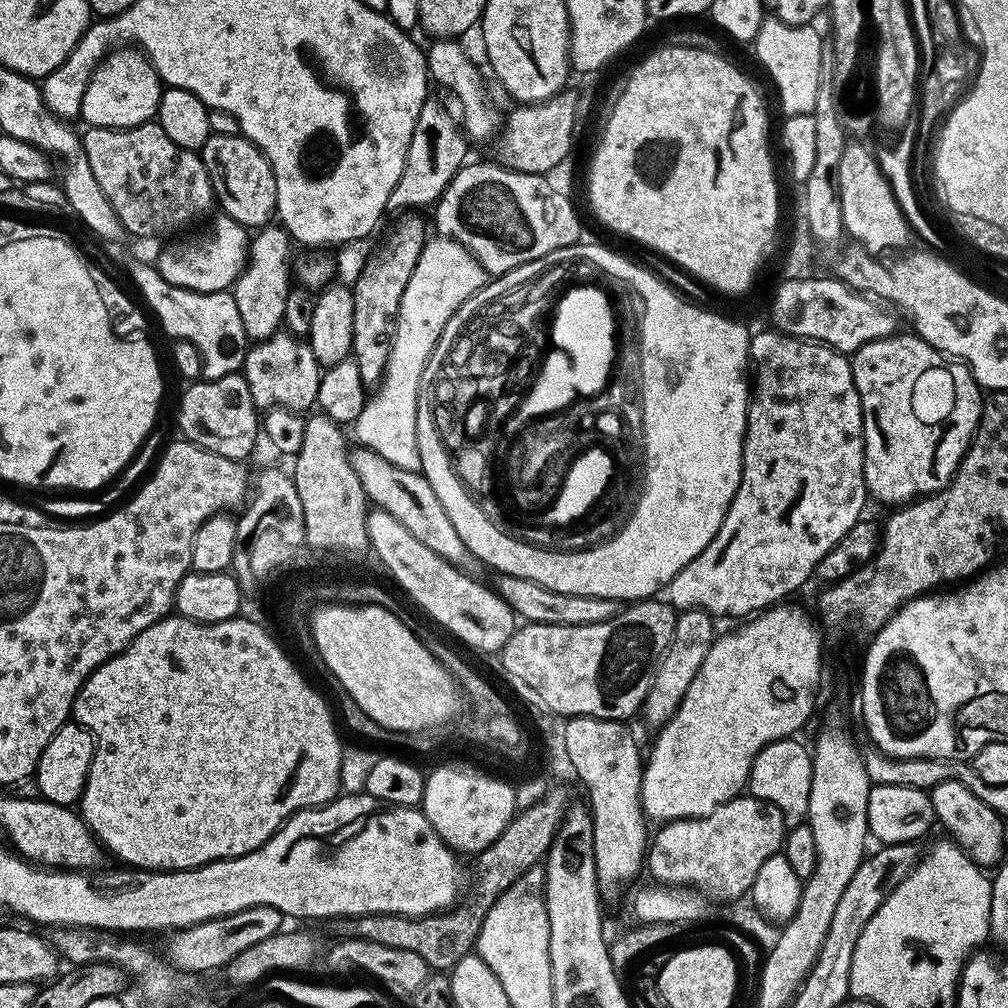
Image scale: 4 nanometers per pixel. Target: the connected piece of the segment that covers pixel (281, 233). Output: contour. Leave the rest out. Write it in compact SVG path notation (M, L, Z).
M264 226L251 237L248 246L248 263L240 272L240 277L230 291L242 314L242 326L249 341L259 342L281 331L285 313L286 298L290 281L290 260L288 255L294 249L293 241L283 226Z

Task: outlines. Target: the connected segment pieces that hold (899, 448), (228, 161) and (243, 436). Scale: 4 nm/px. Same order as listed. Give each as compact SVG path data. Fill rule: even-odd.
M897 334L864 344L850 359L864 415L864 484L869 493L884 504L892 504L888 506L903 506L947 488L980 426L982 389L967 364L945 356L915 334Z
M243 134L206 138L202 149L204 165L210 174L210 182L215 199L222 207L223 215L234 218L249 230L259 229L273 219L276 210L276 179L270 162Z
M243 374L223 376L217 380L201 378L185 388L188 389L180 400L179 435L199 448L222 454L222 458L247 461L247 456L256 448L256 439L261 439L262 420Z

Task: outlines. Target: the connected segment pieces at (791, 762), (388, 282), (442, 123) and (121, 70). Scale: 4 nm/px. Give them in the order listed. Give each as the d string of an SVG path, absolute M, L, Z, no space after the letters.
M785 738L775 740L773 743L765 746L759 754L752 760L751 770L746 785L749 795L757 800L775 805L783 814L785 829L791 830L805 823L809 810L810 782L812 781L812 757L811 751L805 749L797 739Z
M406 214L391 230L386 244L362 268L360 276L352 284L354 302L354 322L352 323L352 356L358 362L366 388L377 387L384 377L394 334L396 333L397 314L400 309L401 295L406 283L413 276L421 250L427 243L426 226L418 214Z
M435 98L425 100L418 114L418 122L414 122L414 134L410 134L410 146L406 150L406 162L402 166L402 178L398 178L398 186L390 190L388 208L406 208L402 210L422 210L435 205L440 195L446 190L454 174L463 168L469 159L469 141L466 139L459 123L439 104Z
M120 46L109 51L108 55L92 72L86 90L80 99L79 119L85 120L88 128L133 128L139 124L147 124L155 117L162 91L160 75L143 52L132 46Z

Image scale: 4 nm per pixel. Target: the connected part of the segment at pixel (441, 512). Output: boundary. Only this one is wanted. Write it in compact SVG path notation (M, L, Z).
M365 447L357 449L353 449L349 457L367 499L381 511L388 512L398 519L398 522L402 522L414 538L417 538L424 546L429 546L430 550L434 550L442 559L461 571L474 571L472 569L478 566L476 556L454 530L450 518L446 516L446 510L442 509L437 494L434 493L433 487L430 486L429 480L424 477L423 473L402 471L377 452Z

